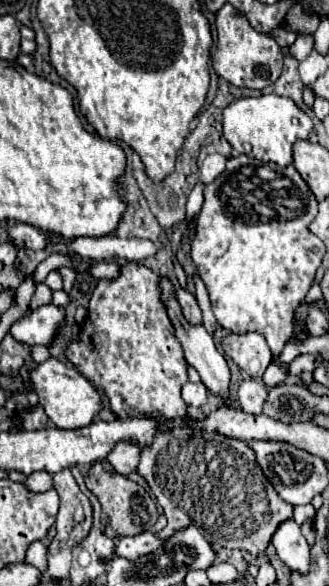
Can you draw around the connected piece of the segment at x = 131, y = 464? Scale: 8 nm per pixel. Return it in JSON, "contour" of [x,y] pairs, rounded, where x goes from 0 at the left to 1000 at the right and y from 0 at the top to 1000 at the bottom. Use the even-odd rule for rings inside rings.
{"contour":[[[362,753],[350,756],[343,770],[319,780],[343,800],[368,811],[392,811],[398,804],[416,800],[416,790],[422,790],[422,763],[404,759],[404,756],[386,756],[386,753]]]}

